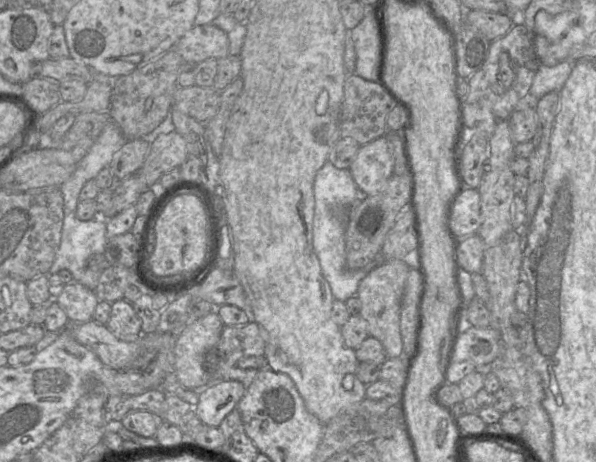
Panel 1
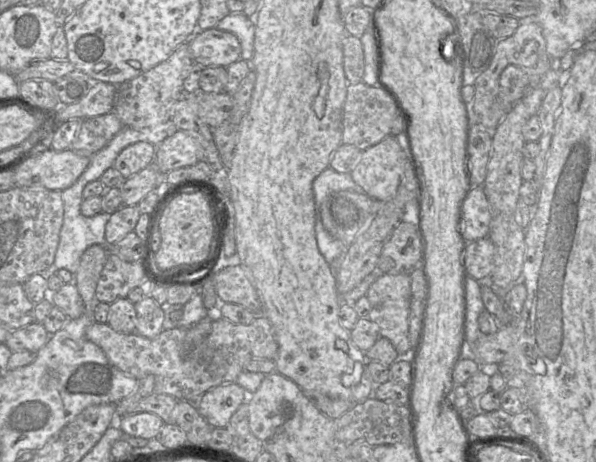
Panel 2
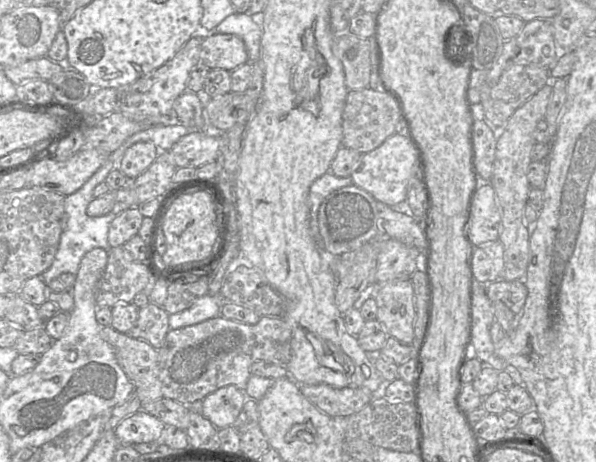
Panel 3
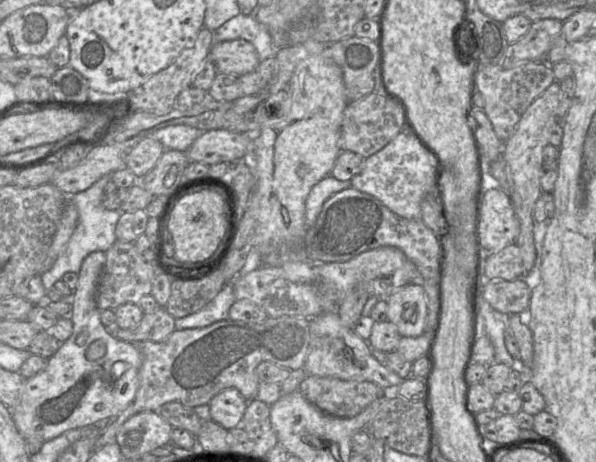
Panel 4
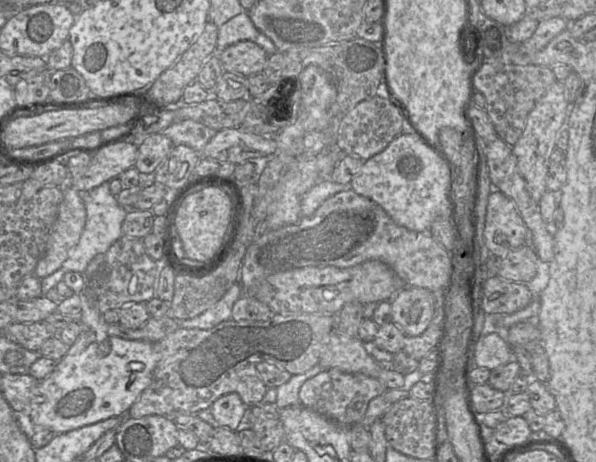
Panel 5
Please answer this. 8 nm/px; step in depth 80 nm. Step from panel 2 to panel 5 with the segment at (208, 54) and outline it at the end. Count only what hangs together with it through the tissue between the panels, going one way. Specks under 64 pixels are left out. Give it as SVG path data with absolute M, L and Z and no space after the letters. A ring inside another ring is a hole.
M239 41L222 52L216 52L224 71L242 75L246 78L262 73L268 54L253 41Z

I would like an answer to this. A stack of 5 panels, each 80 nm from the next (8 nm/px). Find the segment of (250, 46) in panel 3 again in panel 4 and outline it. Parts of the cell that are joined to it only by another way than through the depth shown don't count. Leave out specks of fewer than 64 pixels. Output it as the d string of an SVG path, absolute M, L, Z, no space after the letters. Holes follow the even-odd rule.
M240 13L213 32L213 44L234 39L251 42L256 48L260 61L276 57L279 50L273 44L268 28L258 22L254 15Z

